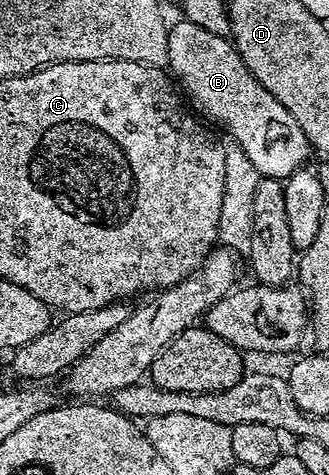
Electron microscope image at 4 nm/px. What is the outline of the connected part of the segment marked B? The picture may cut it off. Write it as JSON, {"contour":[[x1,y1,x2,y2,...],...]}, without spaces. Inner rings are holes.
{"contour":[[177,22,177,26,173,25,168,31,168,66,183,93,194,106,196,101,195,109,201,115,209,114,218,125,228,129,232,137,229,139,250,156,250,164,258,168,261,176,288,179,308,162,310,155,308,137,298,128,298,120,258,84,228,38,214,36,214,32,198,28,198,24]]}

